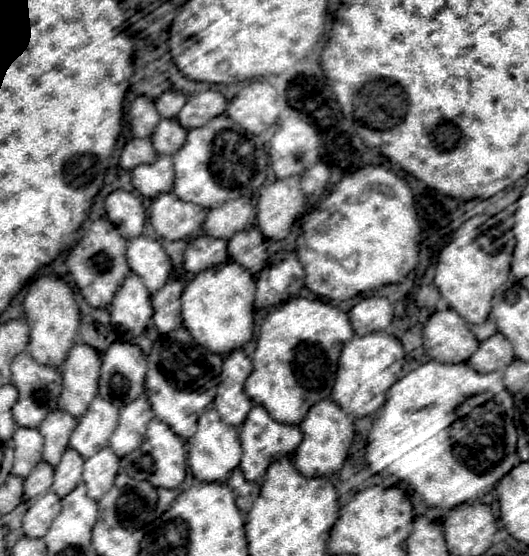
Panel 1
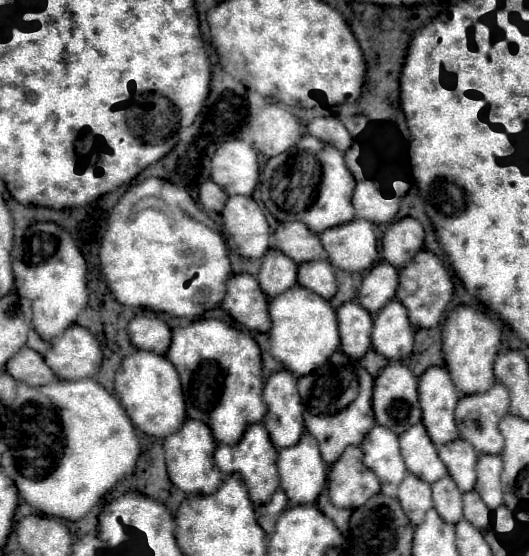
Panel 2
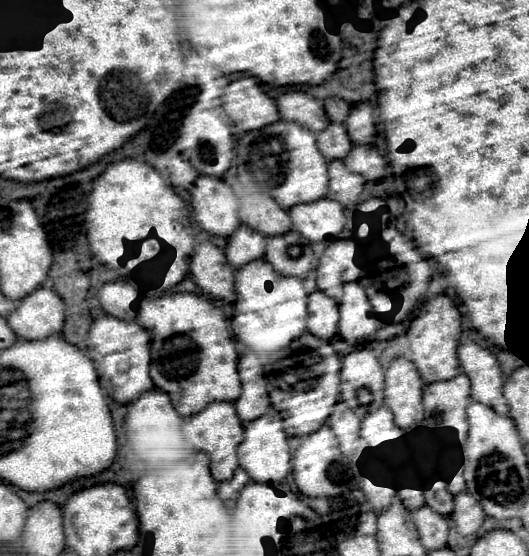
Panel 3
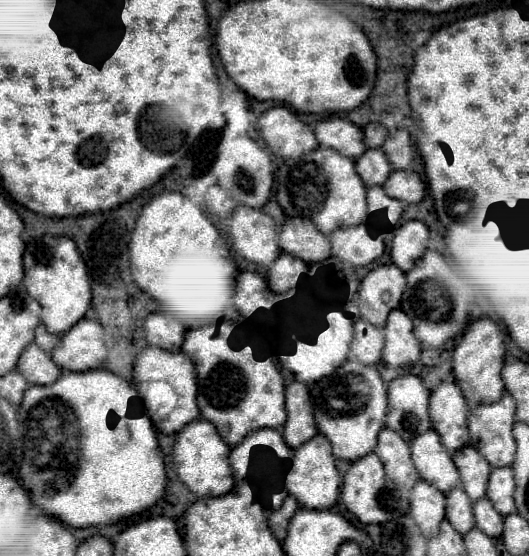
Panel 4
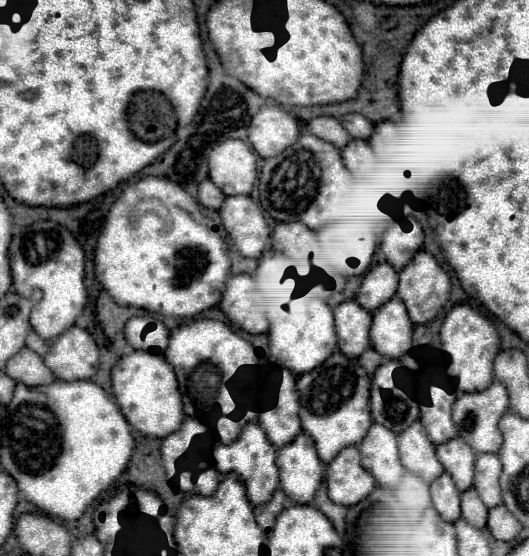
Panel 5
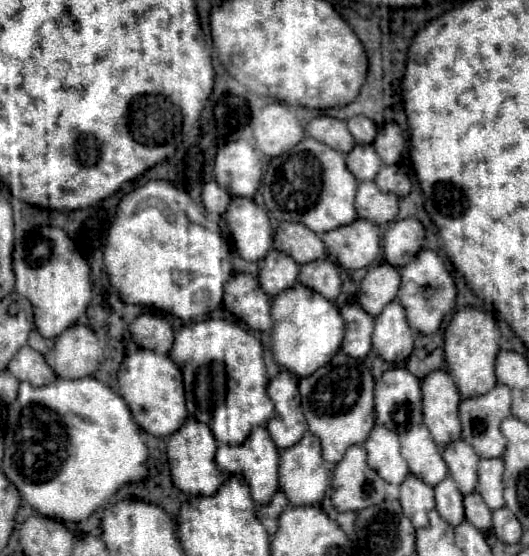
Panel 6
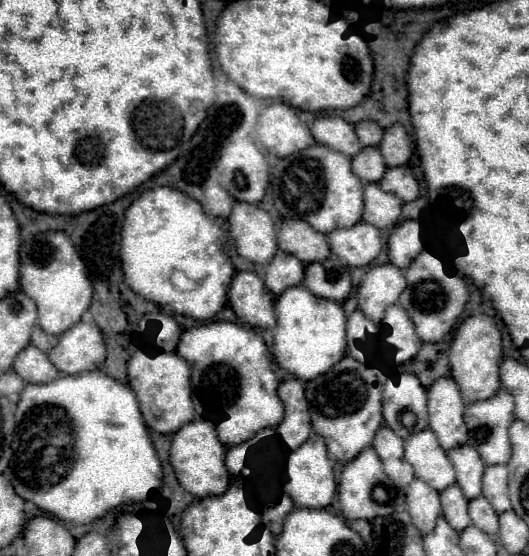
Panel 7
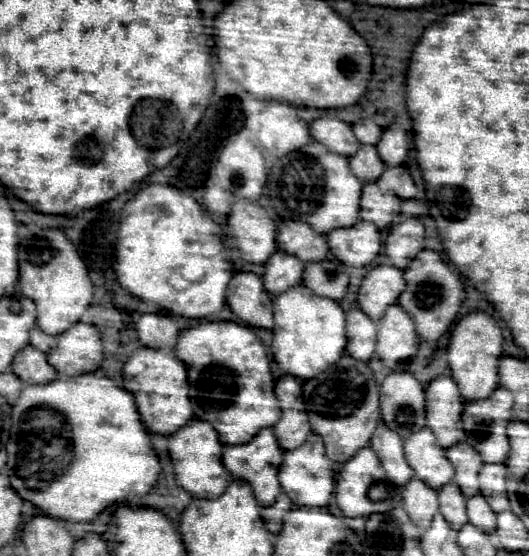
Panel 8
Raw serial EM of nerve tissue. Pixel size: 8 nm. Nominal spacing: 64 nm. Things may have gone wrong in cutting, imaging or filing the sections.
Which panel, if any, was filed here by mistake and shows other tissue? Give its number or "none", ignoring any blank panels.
none

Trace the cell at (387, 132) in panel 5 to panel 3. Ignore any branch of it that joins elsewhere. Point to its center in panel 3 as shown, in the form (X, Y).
(361, 128)

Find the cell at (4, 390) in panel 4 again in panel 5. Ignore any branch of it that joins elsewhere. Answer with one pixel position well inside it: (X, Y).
(3, 389)

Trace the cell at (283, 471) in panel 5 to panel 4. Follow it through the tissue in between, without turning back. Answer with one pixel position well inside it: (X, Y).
(313, 480)

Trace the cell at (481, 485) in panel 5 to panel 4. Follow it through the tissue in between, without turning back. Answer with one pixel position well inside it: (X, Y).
(501, 487)

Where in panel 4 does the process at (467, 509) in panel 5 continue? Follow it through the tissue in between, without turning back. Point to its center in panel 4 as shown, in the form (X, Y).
(489, 521)

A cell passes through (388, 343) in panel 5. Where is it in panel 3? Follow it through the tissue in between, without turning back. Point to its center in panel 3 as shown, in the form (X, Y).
(358, 324)

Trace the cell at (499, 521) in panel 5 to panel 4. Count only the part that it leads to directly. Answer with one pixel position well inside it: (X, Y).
(518, 537)

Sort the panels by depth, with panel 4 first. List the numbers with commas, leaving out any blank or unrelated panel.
4, 3, 7, 8, 1, 6, 2, 5

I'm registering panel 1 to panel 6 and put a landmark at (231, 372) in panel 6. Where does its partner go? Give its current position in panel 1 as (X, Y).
(293, 351)

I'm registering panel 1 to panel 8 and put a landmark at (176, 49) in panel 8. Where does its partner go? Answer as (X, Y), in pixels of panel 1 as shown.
(362, 31)

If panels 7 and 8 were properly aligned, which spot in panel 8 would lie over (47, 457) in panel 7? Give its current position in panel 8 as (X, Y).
(47, 457)

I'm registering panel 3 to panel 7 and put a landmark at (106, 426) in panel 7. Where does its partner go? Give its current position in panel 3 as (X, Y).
(61, 393)

